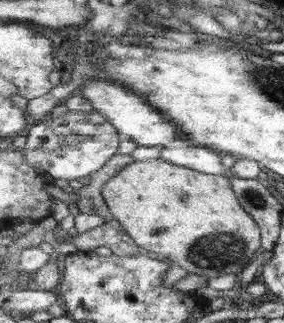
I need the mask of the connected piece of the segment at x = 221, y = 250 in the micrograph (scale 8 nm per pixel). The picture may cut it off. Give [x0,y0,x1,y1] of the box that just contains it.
[101,158,262,280]

